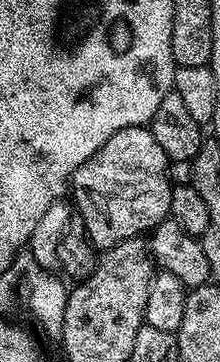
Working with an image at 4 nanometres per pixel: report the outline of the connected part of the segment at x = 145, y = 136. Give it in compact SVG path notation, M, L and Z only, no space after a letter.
M144 126L123 128L73 173L71 198L80 221L85 223L89 241L104 252L126 242L128 238L145 236L169 217L174 184L169 176L170 161L155 141L152 129Z

